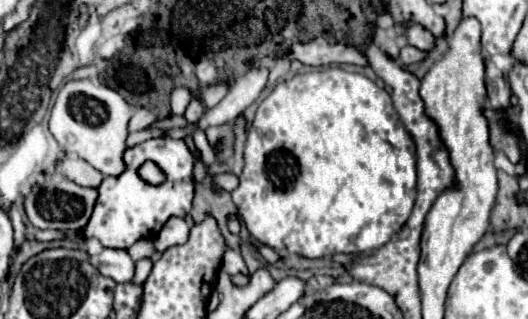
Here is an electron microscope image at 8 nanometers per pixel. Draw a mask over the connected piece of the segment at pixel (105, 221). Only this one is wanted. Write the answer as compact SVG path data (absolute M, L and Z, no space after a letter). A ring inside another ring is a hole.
M154 137L148 139L140 145L128 147L124 151L124 173L118 177L104 177L104 181L98 185L98 199L94 205L94 211L86 223L86 227L82 229L82 239L98 239L104 247L112 247L112 249L128 249L130 245L134 245L138 239L154 239L158 235L158 231L162 229L162 225L172 217L184 217L190 211L192 205L192 195L194 195L194 179L192 179L192 167L194 167L194 157L188 149L188 145L184 143L184 139L170 139L170 137ZM152 161L160 167L160 171L166 175L166 179L160 185L150 185L146 183L140 175L138 169L146 163Z

